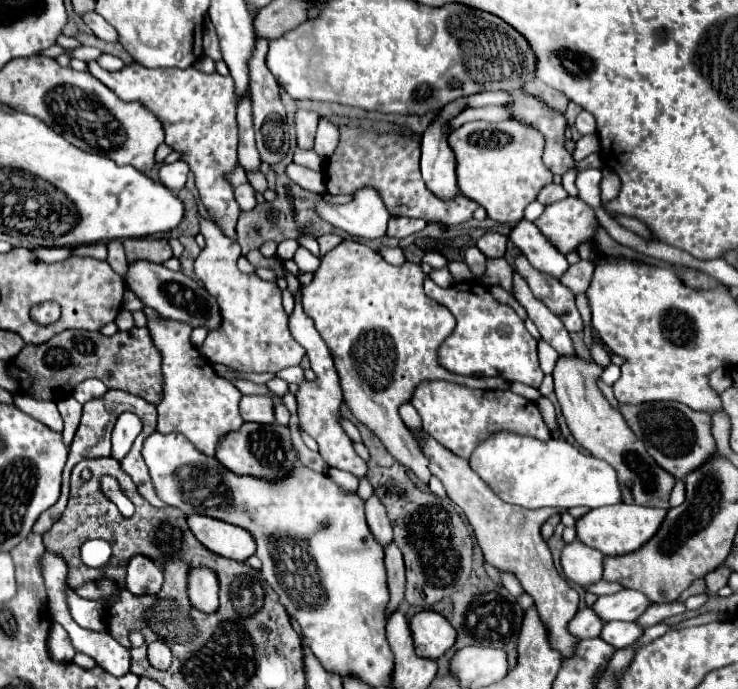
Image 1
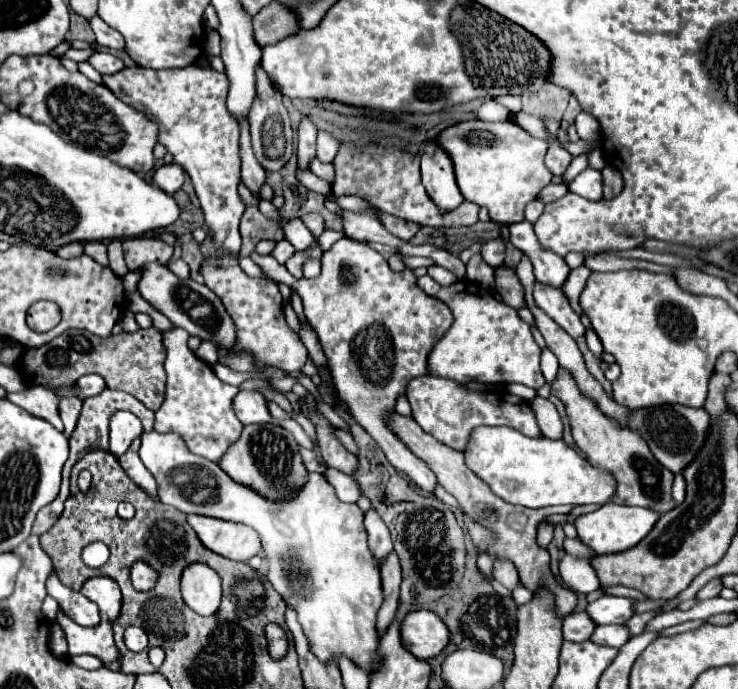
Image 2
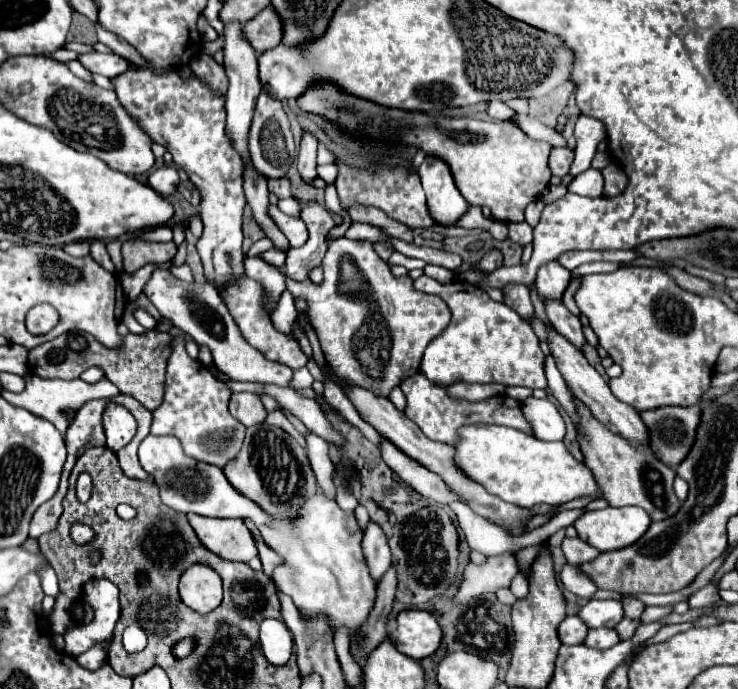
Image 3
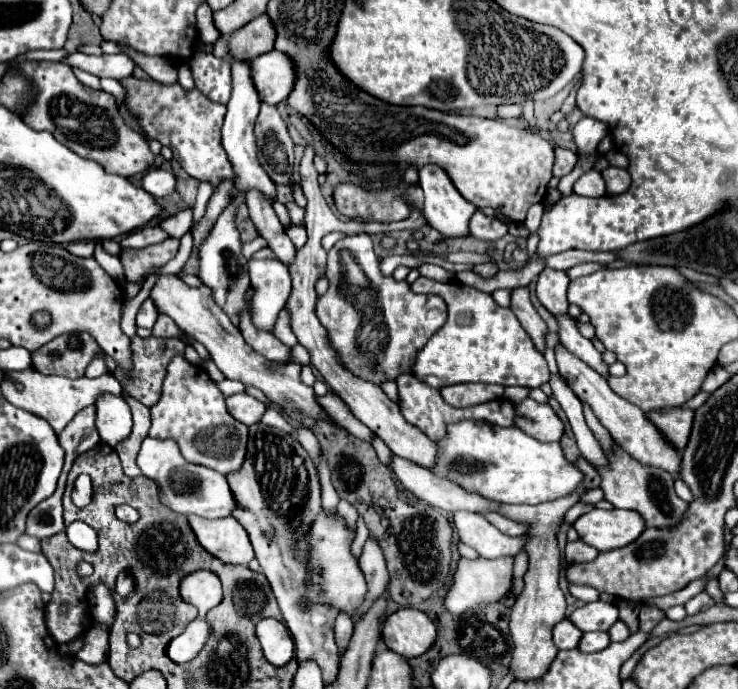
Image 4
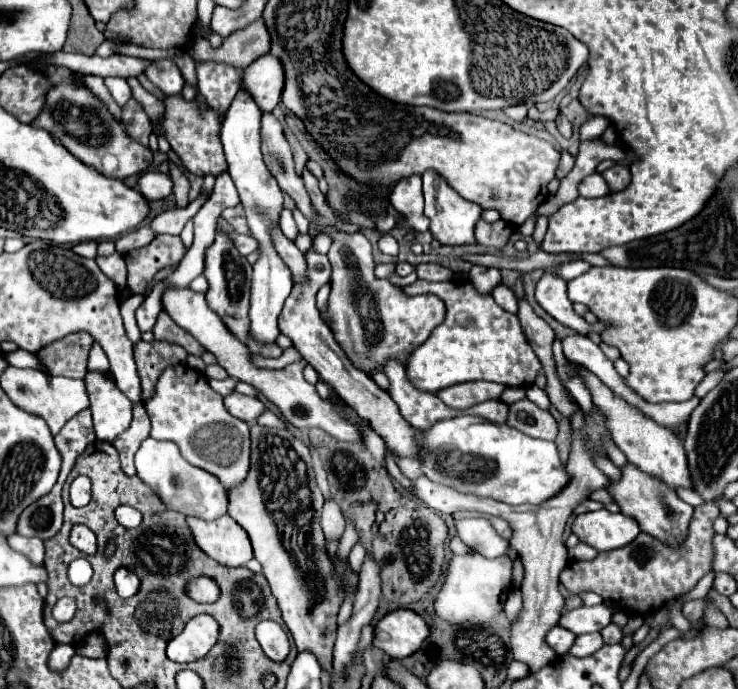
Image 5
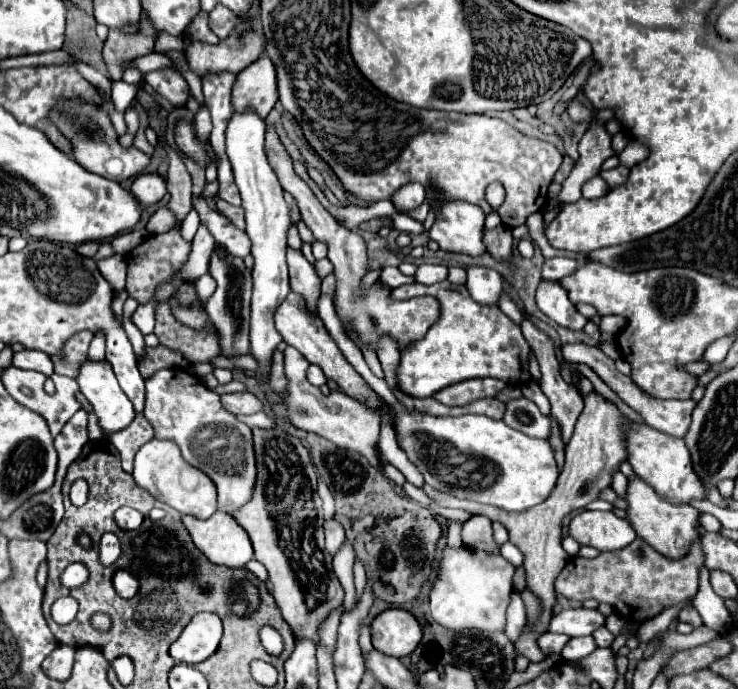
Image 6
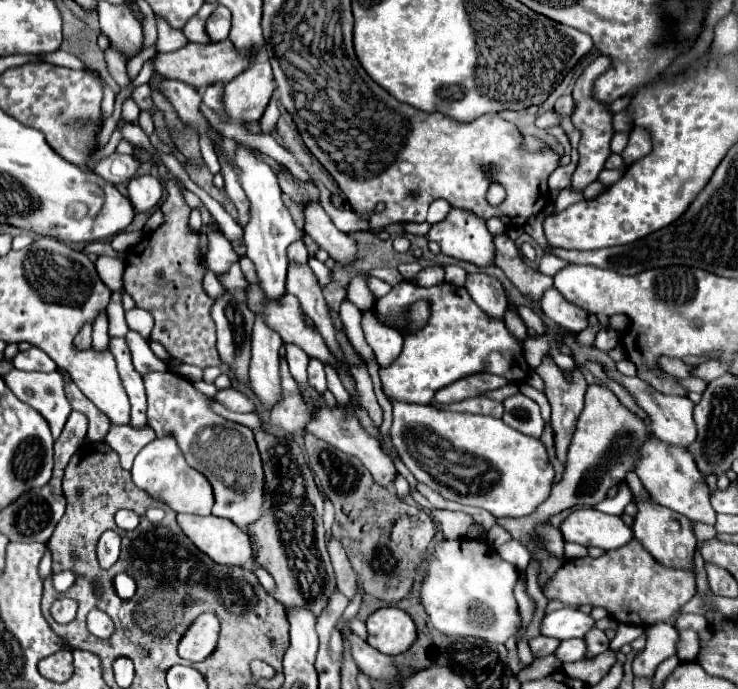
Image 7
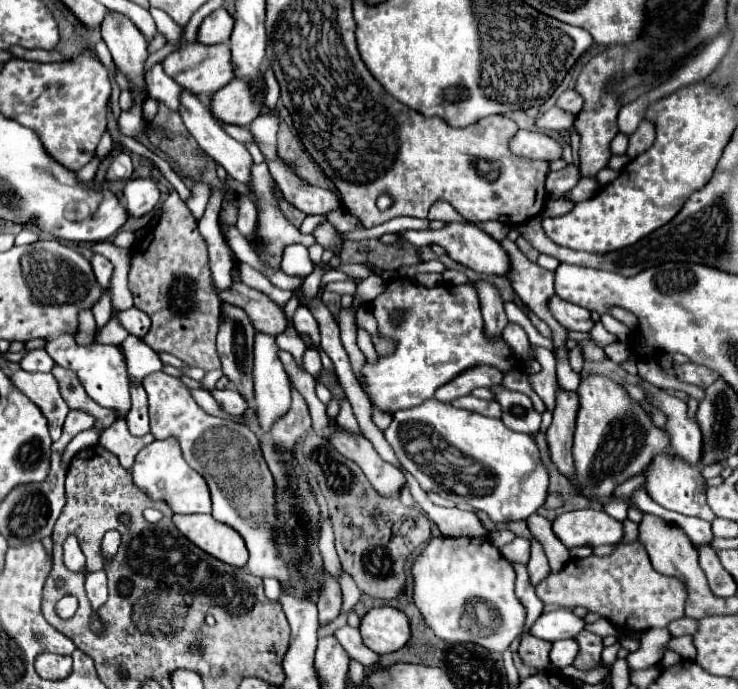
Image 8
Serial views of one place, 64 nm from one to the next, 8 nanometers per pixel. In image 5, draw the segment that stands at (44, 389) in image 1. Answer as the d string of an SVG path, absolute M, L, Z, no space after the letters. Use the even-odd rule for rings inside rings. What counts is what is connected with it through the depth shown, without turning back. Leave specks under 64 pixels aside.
M74 332L44 346L40 352L36 352L36 356L52 376L58 374L68 378L82 378L86 374L86 362L92 344L94 338L90 338L90 334ZM140 340L134 344L134 358L142 386L142 402L152 398L156 390L156 382L164 372L164 368L178 362L186 364L186 356L188 352L182 346L164 340L154 340L154 342Z

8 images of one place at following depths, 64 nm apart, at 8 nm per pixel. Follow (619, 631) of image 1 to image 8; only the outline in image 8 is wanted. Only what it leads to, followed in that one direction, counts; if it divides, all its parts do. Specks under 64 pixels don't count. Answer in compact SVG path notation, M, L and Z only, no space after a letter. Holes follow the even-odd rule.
M558 640L558 642L554 642L554 650L550 652L550 662L558 668L564 668L574 662L576 654L578 654L578 642Z

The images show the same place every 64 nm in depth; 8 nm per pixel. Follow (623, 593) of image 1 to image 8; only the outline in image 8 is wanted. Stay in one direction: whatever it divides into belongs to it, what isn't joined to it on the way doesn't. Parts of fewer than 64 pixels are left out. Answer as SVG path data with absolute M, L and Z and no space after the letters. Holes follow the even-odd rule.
M558 608L554 612L544 612L532 626L530 634L544 638L544 640L562 640L562 638L576 638L578 632L582 632L586 626L584 618L576 616L568 608Z

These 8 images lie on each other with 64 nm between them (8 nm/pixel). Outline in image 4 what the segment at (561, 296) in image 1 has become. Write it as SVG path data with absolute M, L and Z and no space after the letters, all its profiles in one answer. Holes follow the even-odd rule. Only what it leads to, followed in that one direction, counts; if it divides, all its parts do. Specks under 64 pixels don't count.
M558 314L554 316L558 322L558 336L560 342L578 358L582 358L586 364L590 364L598 374L602 374L604 378L608 378L608 366L602 360L602 354L592 346L592 342L588 338L584 338L578 332L578 322L574 322L576 318L568 316L568 314Z

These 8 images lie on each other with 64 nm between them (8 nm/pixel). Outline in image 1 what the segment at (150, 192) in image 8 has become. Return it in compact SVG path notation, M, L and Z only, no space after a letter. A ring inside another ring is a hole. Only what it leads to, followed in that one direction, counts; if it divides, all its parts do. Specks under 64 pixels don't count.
M182 160L172 162L172 164L164 164L164 166L160 168L160 182L162 182L164 186L168 186L170 190L178 192L178 190L184 188L186 178L188 178L188 172L190 172L190 168L188 168L188 164L182 162Z

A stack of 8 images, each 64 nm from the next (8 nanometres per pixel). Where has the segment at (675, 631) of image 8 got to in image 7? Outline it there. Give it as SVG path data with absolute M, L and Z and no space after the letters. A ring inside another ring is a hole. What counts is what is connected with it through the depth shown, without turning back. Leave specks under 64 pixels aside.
M680 614L678 620L676 620L676 628L682 630L682 628L692 628L692 630L704 630L708 626L706 618L700 616L700 614Z

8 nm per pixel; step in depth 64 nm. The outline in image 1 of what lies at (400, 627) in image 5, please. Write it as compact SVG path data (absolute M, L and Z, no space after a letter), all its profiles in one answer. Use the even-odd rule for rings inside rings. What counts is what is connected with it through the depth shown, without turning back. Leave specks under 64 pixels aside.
M424 610L410 620L416 654L424 658L440 658L456 642L458 632L454 626L438 612Z

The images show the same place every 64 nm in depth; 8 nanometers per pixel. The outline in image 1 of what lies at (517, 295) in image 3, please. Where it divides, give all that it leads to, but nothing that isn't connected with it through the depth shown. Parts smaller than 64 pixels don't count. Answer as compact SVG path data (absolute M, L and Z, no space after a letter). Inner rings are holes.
M504 256L500 258L486 258L486 272L482 274L482 282L486 286L502 286L508 292L512 292L512 266L506 262Z

